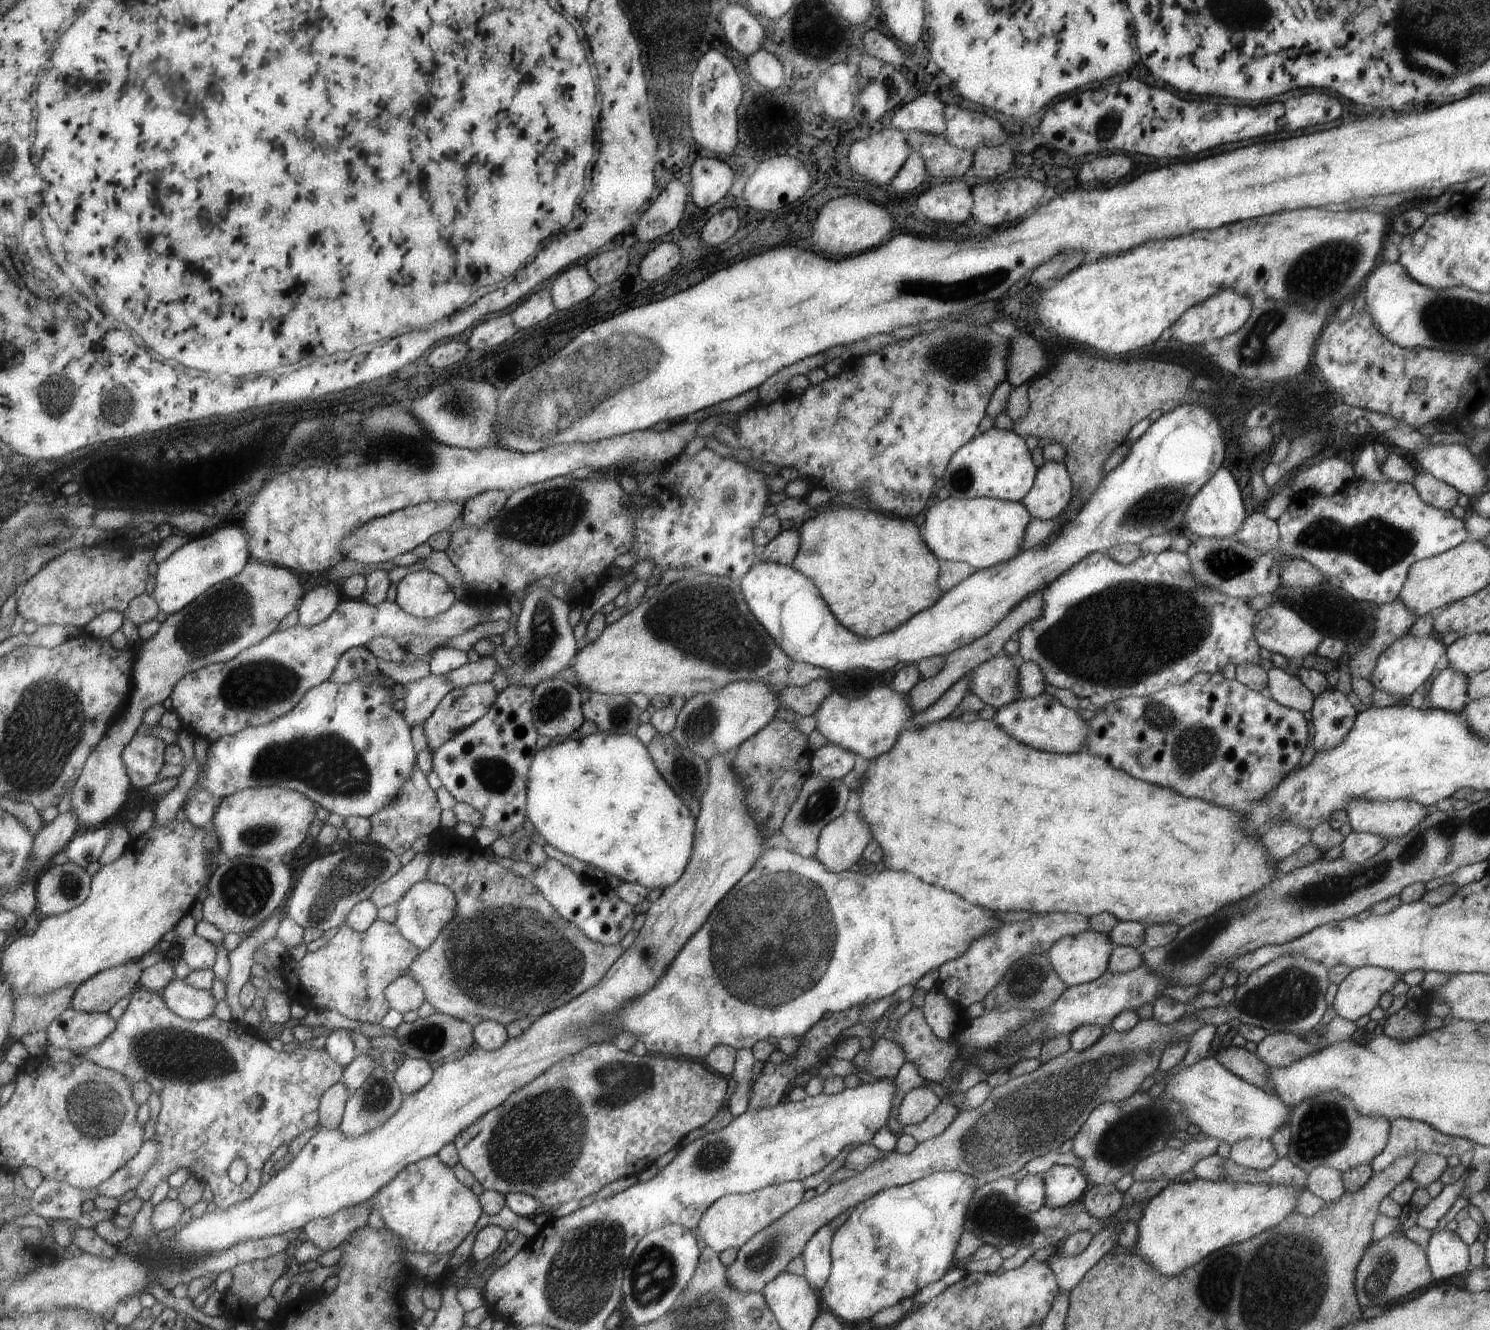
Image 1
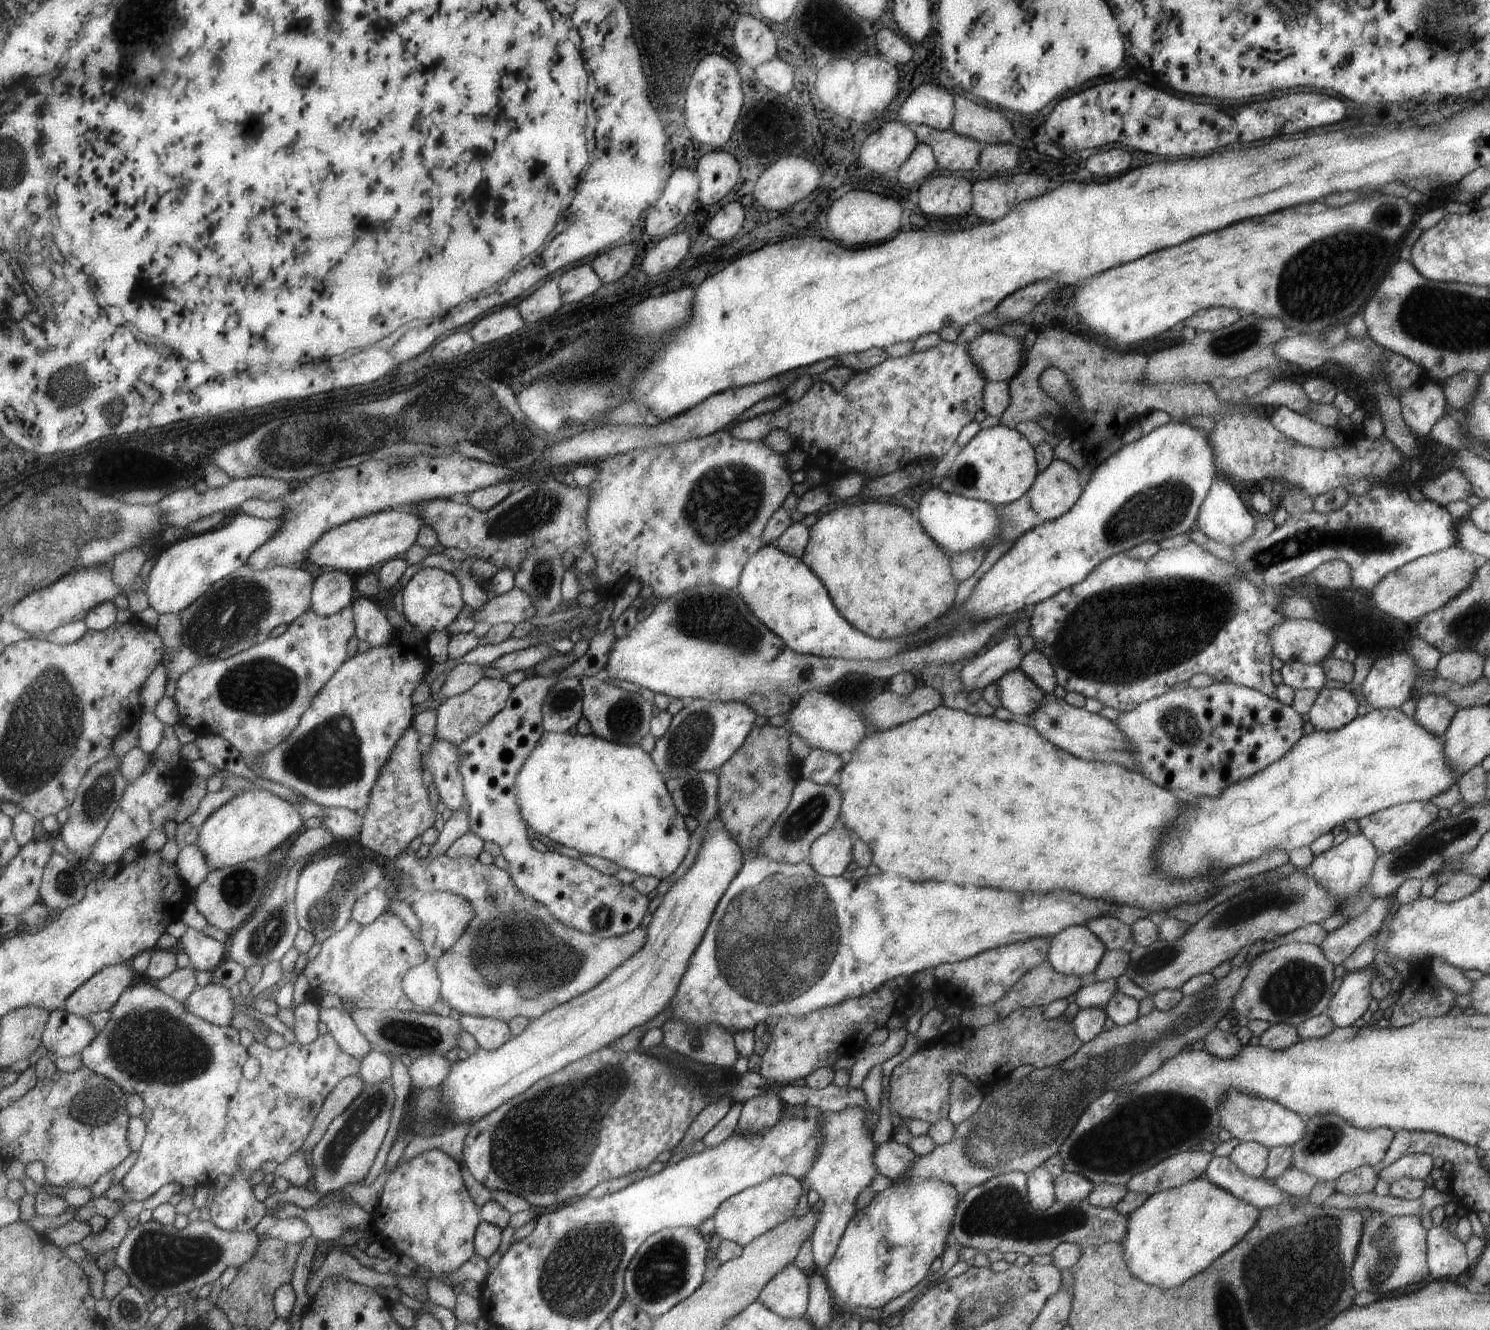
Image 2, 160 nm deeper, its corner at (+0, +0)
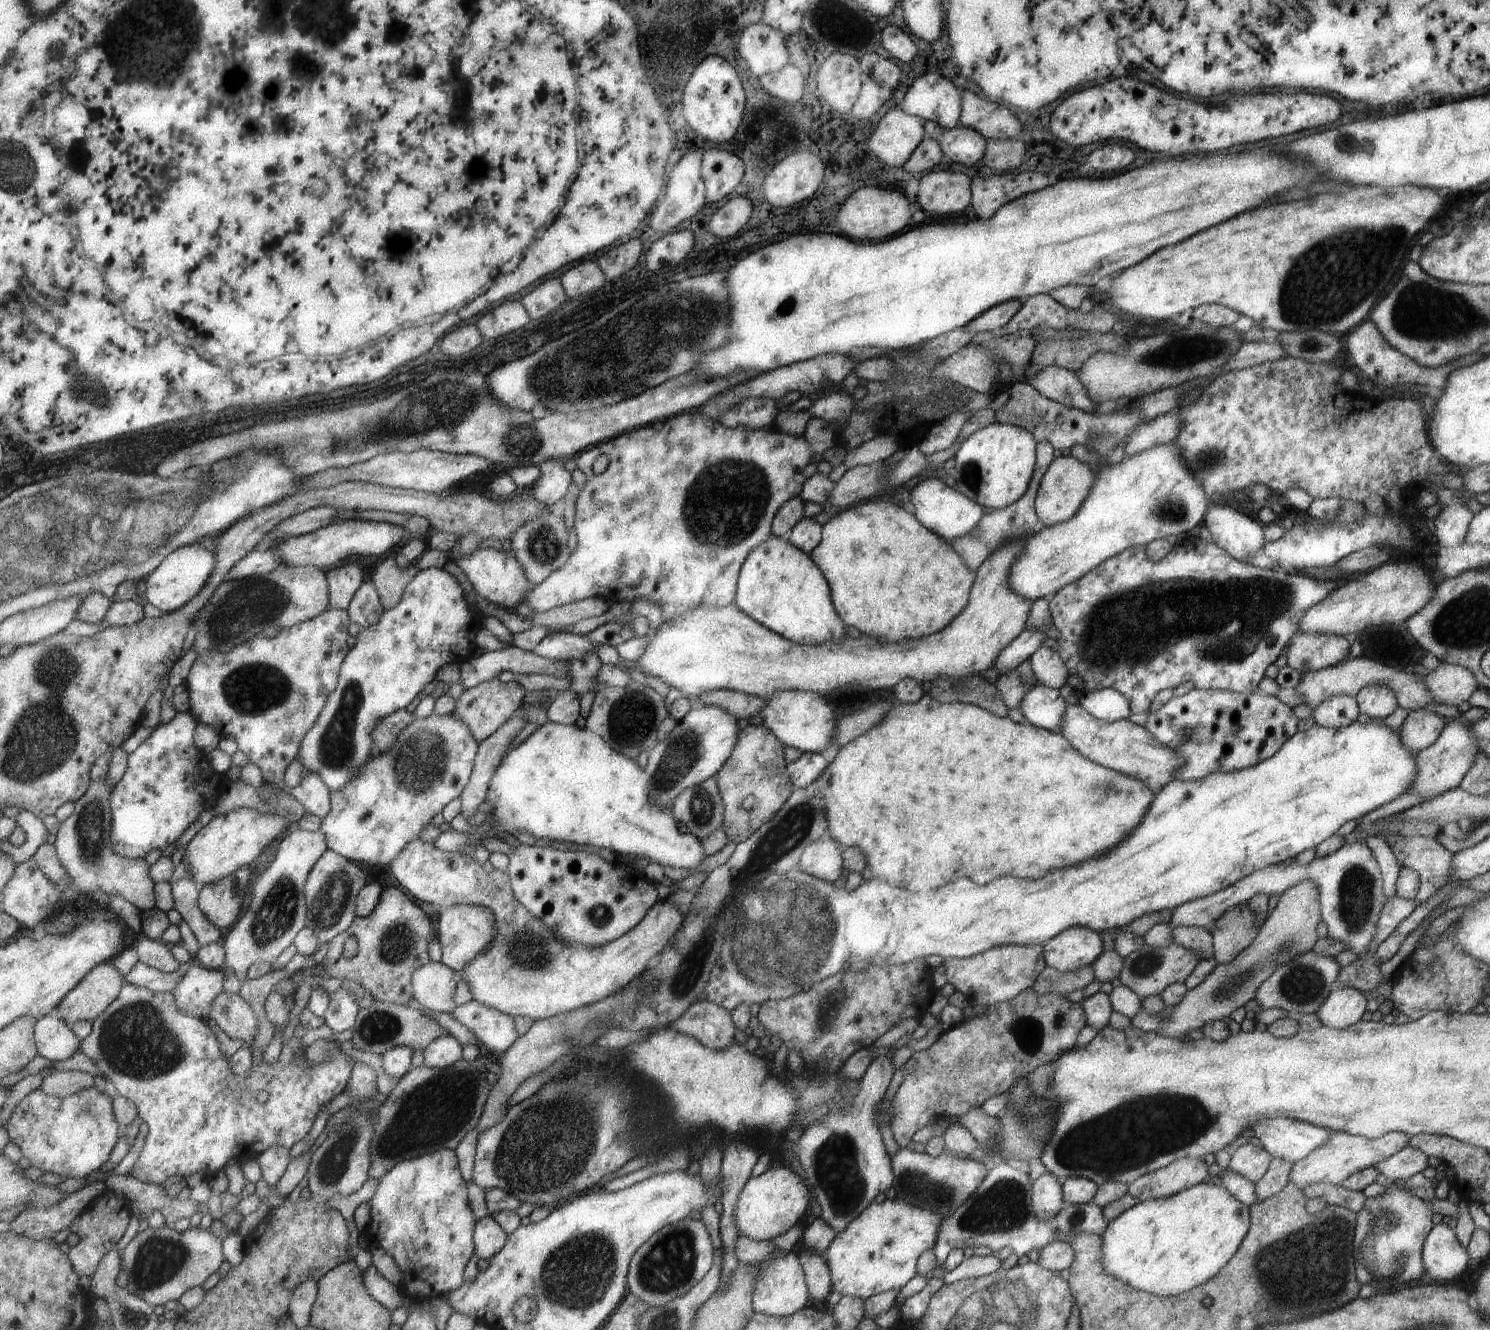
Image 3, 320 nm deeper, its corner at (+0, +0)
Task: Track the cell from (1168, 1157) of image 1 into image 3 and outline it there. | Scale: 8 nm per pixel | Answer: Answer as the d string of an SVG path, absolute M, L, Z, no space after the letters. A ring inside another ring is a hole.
M1185 1156L1168 1166L1137 1178L1126 1186L1126 1193L1138 1202L1172 1196L1199 1184L1208 1176L1208 1167L1201 1158Z

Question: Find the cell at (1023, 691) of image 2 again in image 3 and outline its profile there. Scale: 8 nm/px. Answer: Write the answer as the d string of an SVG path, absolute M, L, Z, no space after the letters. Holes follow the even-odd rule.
M1041 684L1031 686L1031 690L1027 690L1019 702L1019 710L1027 723L1053 733L1059 733L1065 706L1067 704L1057 690Z

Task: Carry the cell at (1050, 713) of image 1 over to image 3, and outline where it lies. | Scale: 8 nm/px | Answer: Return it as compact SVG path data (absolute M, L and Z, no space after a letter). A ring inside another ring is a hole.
M1078 703L1067 704L1063 710L1063 722L1059 724L1059 734L1067 740L1067 744L1077 750L1087 761L1095 762L1110 770L1125 774L1130 778L1141 780L1145 786L1157 784L1157 788L1173 781L1173 770L1183 762L1177 754L1173 754L1167 746L1161 746L1143 726L1137 726L1128 719L1120 719L1105 723L1094 718Z

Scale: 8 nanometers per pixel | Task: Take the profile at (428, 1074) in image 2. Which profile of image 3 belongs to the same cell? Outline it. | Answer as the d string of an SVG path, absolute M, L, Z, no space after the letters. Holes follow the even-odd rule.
M447 1034L443 1038L437 1038L435 1042L431 1042L431 1046L427 1046L424 1052L424 1063L431 1068L451 1068L463 1058L463 1044Z

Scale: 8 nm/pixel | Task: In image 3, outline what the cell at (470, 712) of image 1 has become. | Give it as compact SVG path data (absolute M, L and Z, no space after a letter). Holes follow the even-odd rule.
M496 677L489 682L483 682L480 686L464 691L456 699L453 714L457 718L461 718L471 728L471 734L475 734L475 738L481 744L495 734L495 730L500 729L514 715L515 710L522 706L525 697L526 691L518 683L499 682Z

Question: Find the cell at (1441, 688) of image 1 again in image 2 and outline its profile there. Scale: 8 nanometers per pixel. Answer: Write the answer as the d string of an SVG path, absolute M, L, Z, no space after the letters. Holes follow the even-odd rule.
M1427 695L1416 702L1413 720L1427 732L1440 737L1451 717L1457 712L1457 707L1449 699L1439 695Z

